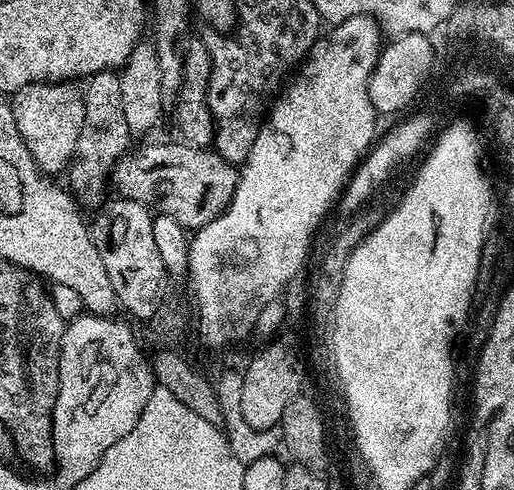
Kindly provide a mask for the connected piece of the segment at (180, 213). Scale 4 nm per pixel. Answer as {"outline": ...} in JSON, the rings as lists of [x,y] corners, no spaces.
{"outline":[[[179,143],[181,145],[143,145],[139,150],[128,152],[119,158],[109,174],[109,185],[112,190],[115,189],[120,198],[124,201],[141,201],[152,203],[156,201],[162,212],[167,213],[181,227],[188,231],[194,231],[205,227],[217,215],[225,211],[225,207],[233,199],[235,188],[239,182],[239,169],[224,157],[212,151],[210,148],[196,148],[188,143]]]}

